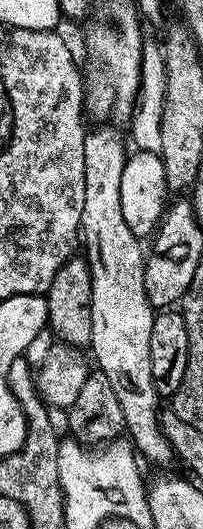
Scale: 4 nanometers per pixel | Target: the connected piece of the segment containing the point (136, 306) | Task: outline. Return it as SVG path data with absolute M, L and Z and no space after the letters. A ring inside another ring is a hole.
M100 124L97 130L89 129L84 135L84 159L86 160L86 200L82 200L82 220L80 232L82 246L86 251L90 276L92 277L92 319L94 320L94 332L92 333L92 345L90 354L96 357L95 365L110 380L115 394L118 396L118 404L122 404L122 416L124 417L124 429L130 439L137 455L145 463L157 462L160 468L168 468L173 465L174 455L166 436L160 427L160 412L162 399L156 395L154 388L154 376L150 373L150 332L154 328L156 314L154 308L148 302L146 296L146 284L144 283L144 263L146 250L141 239L130 232L126 225L126 219L122 216L122 168L126 164L129 151L124 150L124 142L120 134L112 126Z

